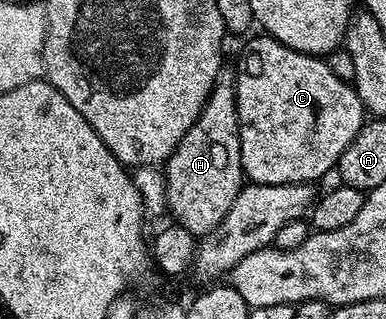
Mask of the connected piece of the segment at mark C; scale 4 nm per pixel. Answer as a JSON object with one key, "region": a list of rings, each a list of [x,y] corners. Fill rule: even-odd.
{"region":[[[269,35],[257,36],[251,36],[249,38],[251,41],[243,47],[242,54],[238,57],[238,65],[236,64],[236,80],[234,82],[236,99],[238,100],[240,159],[242,160],[242,171],[245,180],[256,185],[287,185],[288,183],[305,185],[307,183],[318,183],[318,180],[329,169],[331,172],[337,166],[344,147],[348,147],[348,143],[352,143],[352,139],[356,139],[360,127],[364,124],[364,110],[358,98],[358,92],[356,92],[351,82],[344,79],[336,79],[336,75],[332,75],[332,71],[328,68],[322,57],[313,57],[307,53],[292,51],[287,45],[280,43],[277,39]]]}

